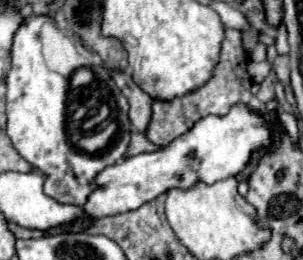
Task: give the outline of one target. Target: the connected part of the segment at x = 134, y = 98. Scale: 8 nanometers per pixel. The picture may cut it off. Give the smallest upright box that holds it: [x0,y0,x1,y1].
[112,71,150,133]

